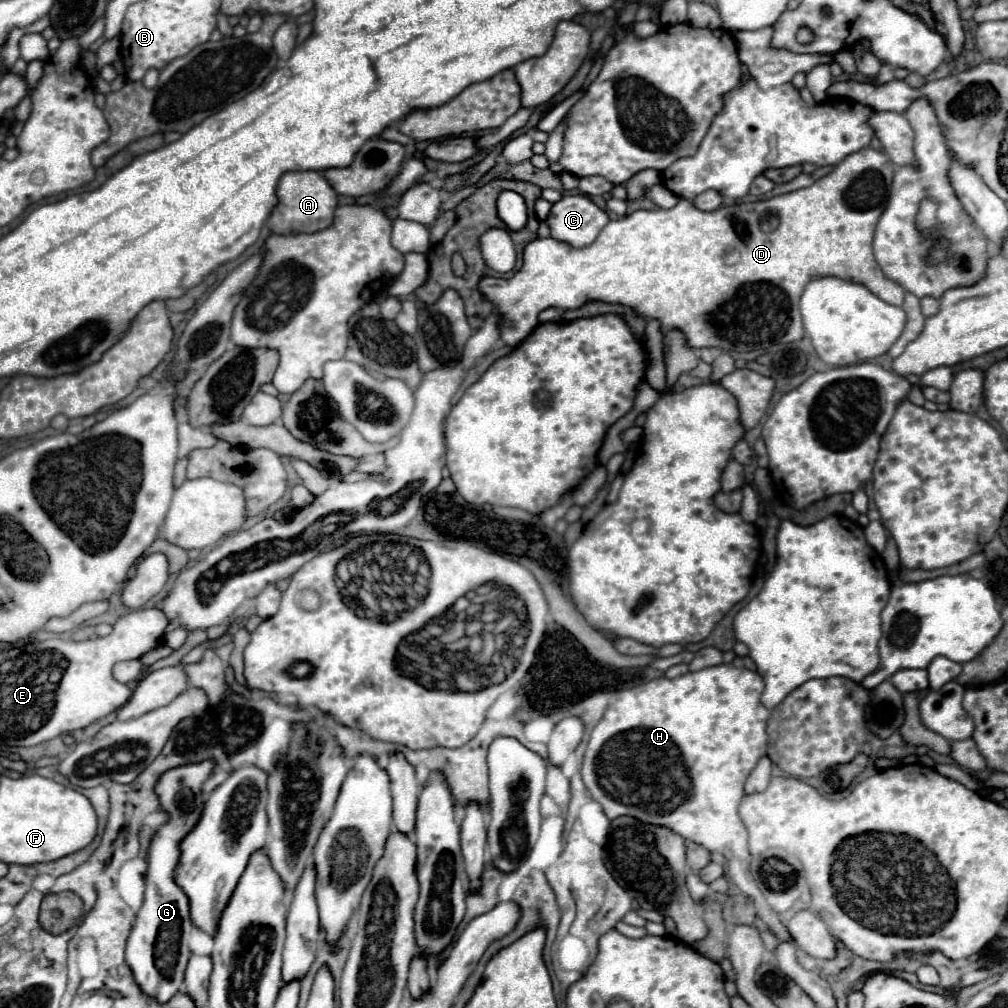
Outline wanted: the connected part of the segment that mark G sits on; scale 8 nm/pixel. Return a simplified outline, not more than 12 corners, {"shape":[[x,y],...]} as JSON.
{"shape":[[214,761],[164,771],[168,821],[146,855],[126,963],[144,993],[180,991],[194,931],[174,881],[182,839],[202,815]]}

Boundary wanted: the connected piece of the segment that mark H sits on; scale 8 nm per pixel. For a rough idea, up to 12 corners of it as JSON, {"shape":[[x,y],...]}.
{"shape":[[758,673],[616,689],[584,785],[608,819],[722,853],[756,903]]}

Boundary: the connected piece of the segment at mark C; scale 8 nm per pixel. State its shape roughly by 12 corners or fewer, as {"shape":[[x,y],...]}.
{"shape":[[564,195],[546,223],[572,247],[590,245],[610,221],[586,195]]}

